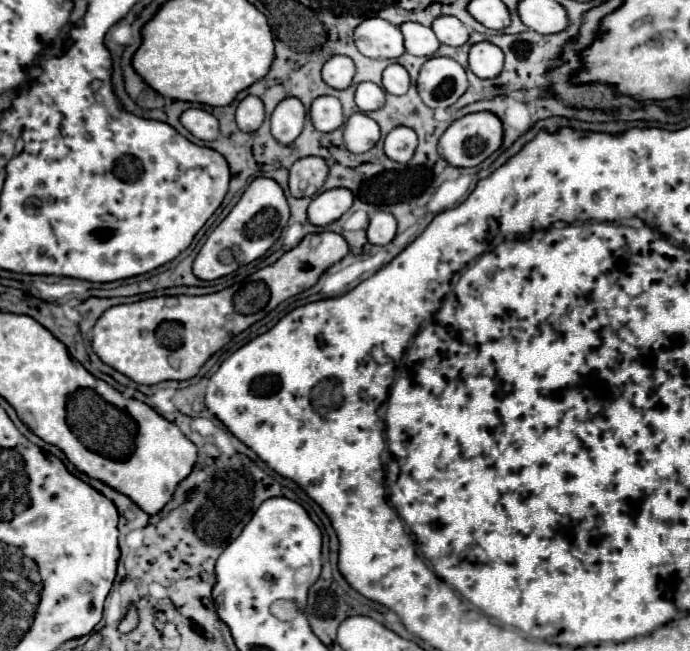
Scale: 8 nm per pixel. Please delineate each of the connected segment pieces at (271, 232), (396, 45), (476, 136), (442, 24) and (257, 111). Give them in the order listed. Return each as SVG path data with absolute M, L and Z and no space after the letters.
M256 178L246 188L240 202L232 208L232 212L206 238L204 246L194 258L192 266L194 276L200 280L216 280L238 270L244 264L254 262L278 240L288 218L290 218L290 208L278 182L272 178Z
M382 18L362 22L354 32L354 40L358 50L368 58L398 58L406 52L400 28Z
M474 112L454 120L442 134L440 154L450 166L478 166L502 146L502 122L492 112Z
M454 16L436 18L432 30L438 34L438 40L446 46L462 46L470 38L470 30Z
M246 96L236 110L236 122L242 132L256 132L264 122L264 106L260 98Z

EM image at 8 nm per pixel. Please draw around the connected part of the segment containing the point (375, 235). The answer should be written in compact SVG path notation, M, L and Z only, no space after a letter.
M378 212L372 214L370 226L368 226L368 240L370 244L388 244L396 236L397 221L392 214Z

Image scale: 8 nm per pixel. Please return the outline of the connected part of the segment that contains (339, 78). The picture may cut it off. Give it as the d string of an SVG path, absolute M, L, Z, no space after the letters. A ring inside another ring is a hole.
M334 56L326 62L326 66L322 68L322 78L324 82L334 88L334 90L344 90L352 84L354 78L354 62L346 56Z

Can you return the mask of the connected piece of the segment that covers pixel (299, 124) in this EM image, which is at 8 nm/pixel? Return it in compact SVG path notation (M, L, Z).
M298 98L282 100L272 114L272 136L280 144L292 144L304 128L306 110Z

